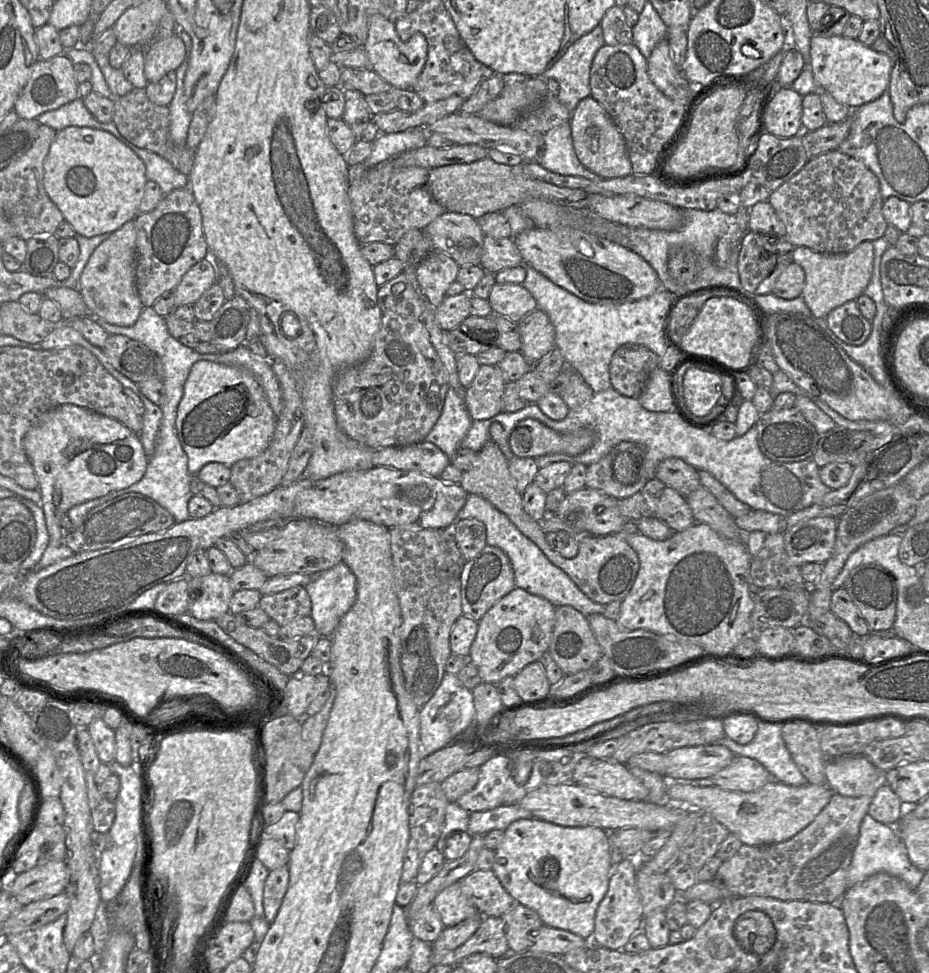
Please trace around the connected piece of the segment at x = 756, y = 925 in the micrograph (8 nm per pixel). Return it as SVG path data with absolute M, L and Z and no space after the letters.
M750 910L735 922L733 935L739 946L748 953L764 955L776 940L772 920L762 911Z

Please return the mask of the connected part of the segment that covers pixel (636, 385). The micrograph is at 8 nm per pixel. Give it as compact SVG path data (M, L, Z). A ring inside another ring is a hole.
M622 345L614 352L609 365L612 387L624 396L638 398L650 374L659 367L660 359L645 346Z

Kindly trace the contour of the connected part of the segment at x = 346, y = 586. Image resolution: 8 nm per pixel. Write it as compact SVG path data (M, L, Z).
M343 561L313 575L305 586L311 599L310 617L321 636L331 637L356 600L356 577Z

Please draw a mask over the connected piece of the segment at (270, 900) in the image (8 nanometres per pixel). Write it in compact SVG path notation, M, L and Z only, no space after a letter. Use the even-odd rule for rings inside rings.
M288 865L269 872L265 881L263 893L264 917L268 923L271 924L275 920L288 886Z

